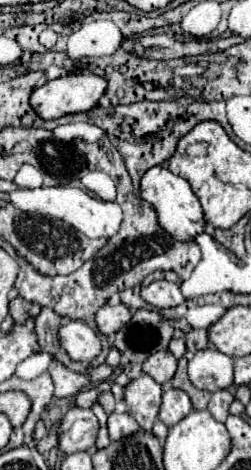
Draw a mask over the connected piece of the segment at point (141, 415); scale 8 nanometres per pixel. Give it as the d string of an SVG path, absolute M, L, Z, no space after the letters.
M146 373L132 379L124 387L124 399L130 407L130 415L138 421L138 425L146 433L152 431L152 425L158 417L160 397L162 397L162 387Z

